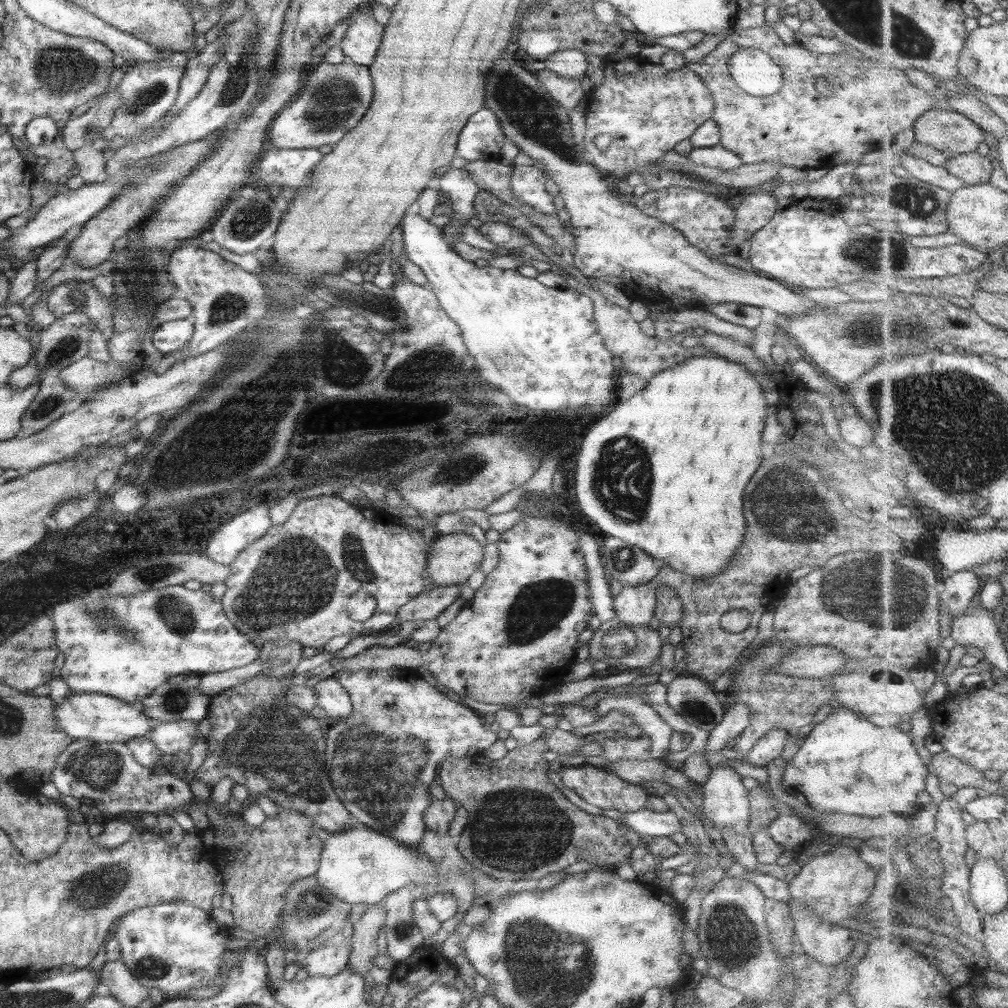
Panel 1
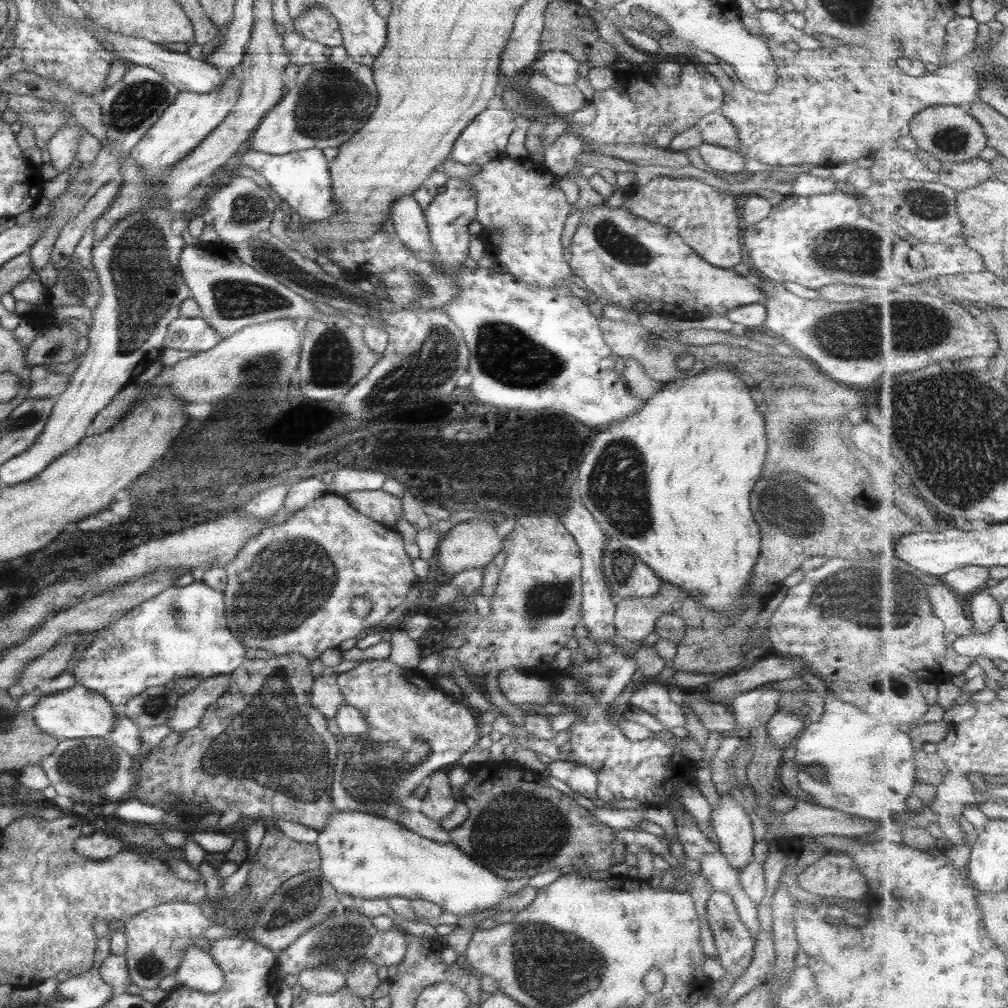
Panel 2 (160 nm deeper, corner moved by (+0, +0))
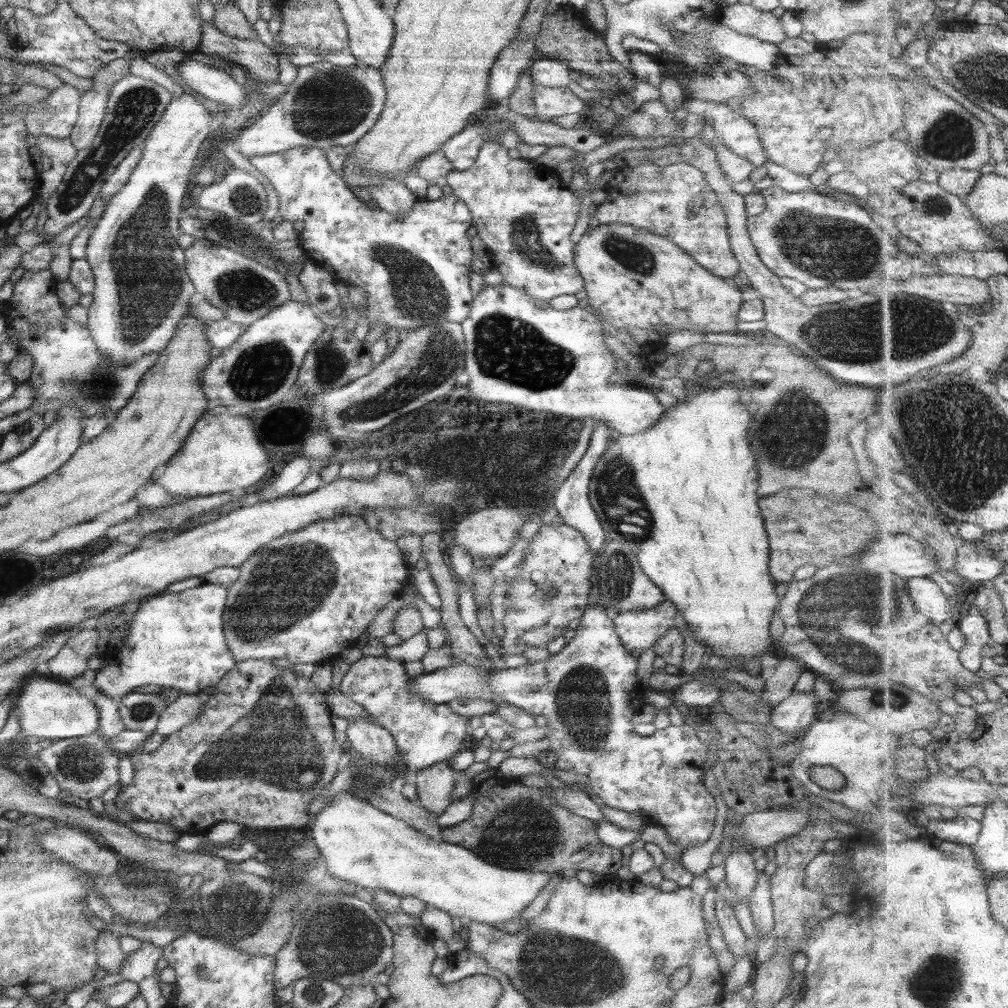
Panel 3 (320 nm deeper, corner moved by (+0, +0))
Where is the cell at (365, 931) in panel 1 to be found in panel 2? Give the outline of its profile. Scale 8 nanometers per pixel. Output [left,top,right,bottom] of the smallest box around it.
[344,958,380,999]

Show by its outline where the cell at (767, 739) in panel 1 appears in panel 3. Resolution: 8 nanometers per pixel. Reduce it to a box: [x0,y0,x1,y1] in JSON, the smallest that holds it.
[769,692,823,733]

